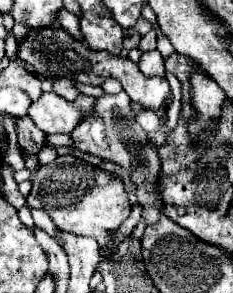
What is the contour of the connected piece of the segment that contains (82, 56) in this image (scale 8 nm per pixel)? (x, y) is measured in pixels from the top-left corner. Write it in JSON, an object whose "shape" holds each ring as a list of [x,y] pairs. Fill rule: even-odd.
{"shape":[[[48,26],[44,30],[28,28],[26,38],[18,44],[18,62],[20,64],[24,62],[24,64],[32,66],[36,70],[36,74],[42,76],[42,78],[50,78],[50,76],[66,78],[68,76],[70,80],[78,80],[78,82],[86,82],[86,84],[94,84],[94,86],[102,86],[102,82],[106,78],[116,78],[124,86],[124,90],[130,96],[130,100],[148,106],[160,118],[162,118],[162,112],[160,112],[162,108],[160,106],[164,104],[164,100],[168,96],[168,90],[170,90],[166,78],[158,78],[158,76],[148,78],[148,76],[144,76],[140,72],[138,64],[134,64],[130,58],[122,58],[122,56],[112,56],[108,52],[90,50],[84,40],[72,38],[62,26],[58,26],[58,28],[56,26]]]}

